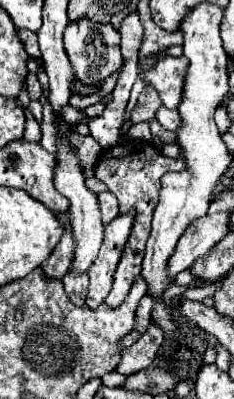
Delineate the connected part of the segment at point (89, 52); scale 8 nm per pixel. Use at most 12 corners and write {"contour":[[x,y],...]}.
{"contour":[[85,18],[65,30],[73,74],[85,86],[123,64],[119,32]]}

